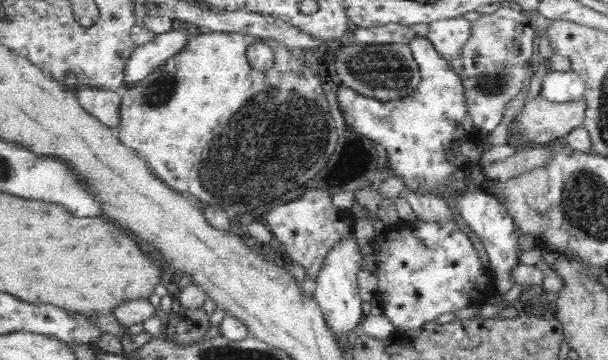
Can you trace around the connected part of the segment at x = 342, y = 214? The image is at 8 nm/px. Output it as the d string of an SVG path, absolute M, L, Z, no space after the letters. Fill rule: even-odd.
M325 188L307 190L301 198L272 208L264 214L271 233L285 246L290 262L299 263L308 273L309 281L318 284L328 257L343 242L357 241L353 207L341 208L335 204L335 193Z

